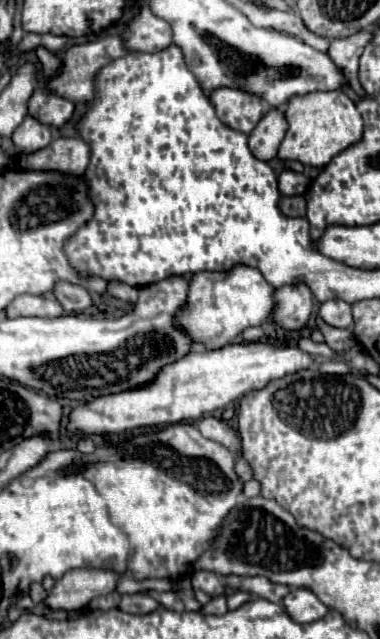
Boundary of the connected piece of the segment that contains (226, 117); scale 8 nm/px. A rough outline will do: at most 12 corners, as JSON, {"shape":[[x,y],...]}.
{"shape":[[215,88],[219,120],[249,134],[261,120],[261,98],[241,88]]}

